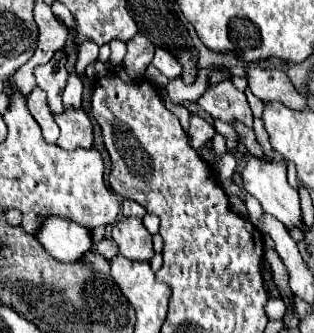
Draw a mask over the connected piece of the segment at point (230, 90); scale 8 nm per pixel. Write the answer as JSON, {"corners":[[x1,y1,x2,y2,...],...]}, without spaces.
{"corners":[[223,80,219,84,209,86,207,92,197,100,197,104,214,120,229,123,237,120,249,128,253,126,253,114,247,104,247,98,231,84,231,80]]}

